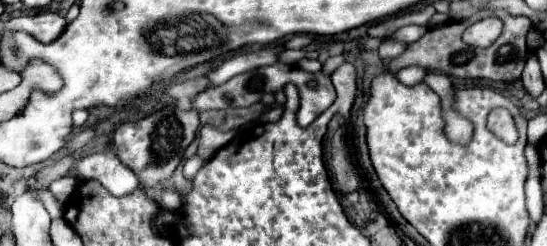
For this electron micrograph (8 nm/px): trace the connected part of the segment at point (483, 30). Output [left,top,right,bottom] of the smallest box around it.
[463,17,502,48]

